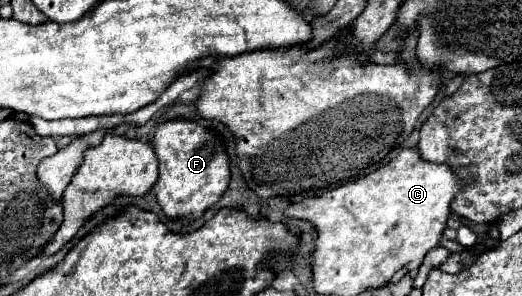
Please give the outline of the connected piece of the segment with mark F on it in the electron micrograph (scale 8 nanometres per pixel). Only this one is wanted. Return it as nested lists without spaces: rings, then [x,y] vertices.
[[[167,121],[155,129],[153,151],[159,161],[159,179],[153,187],[157,203],[169,219],[193,221],[213,207],[229,185],[229,157],[221,137],[195,121]]]

